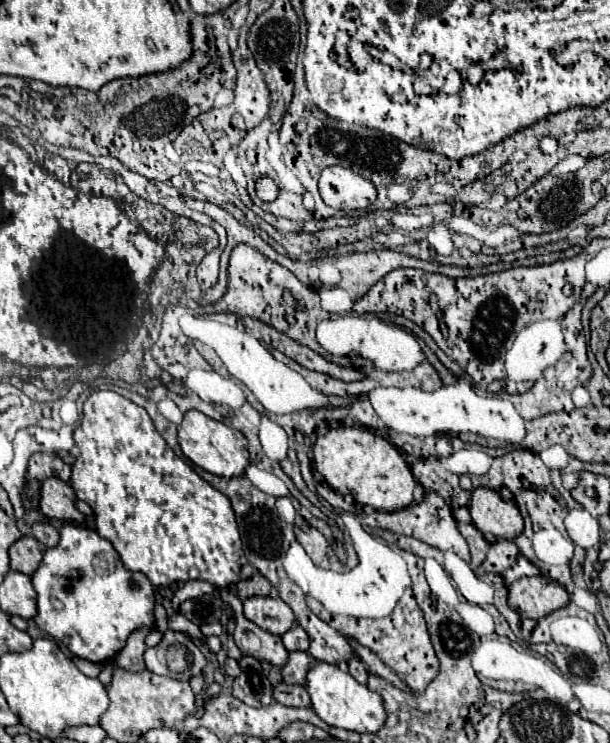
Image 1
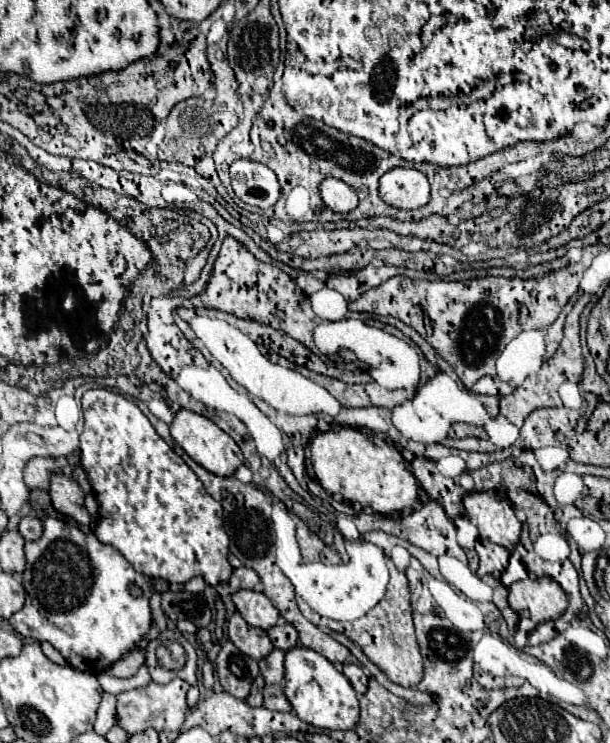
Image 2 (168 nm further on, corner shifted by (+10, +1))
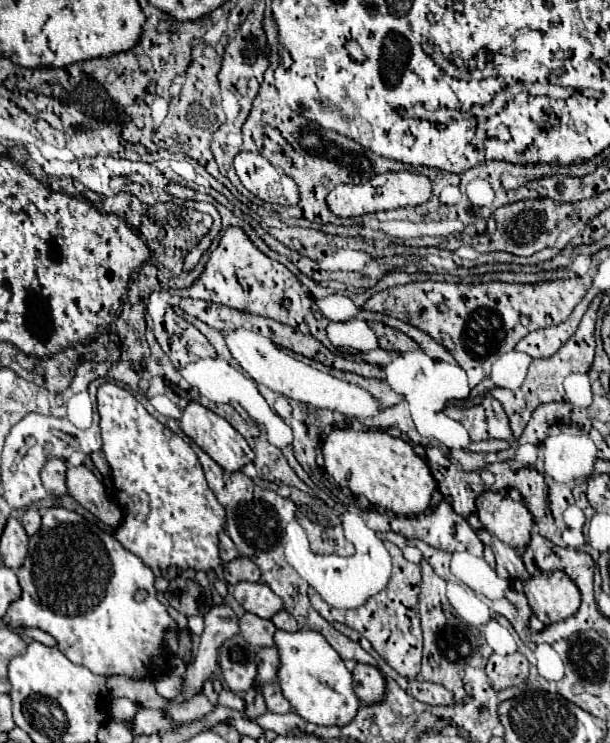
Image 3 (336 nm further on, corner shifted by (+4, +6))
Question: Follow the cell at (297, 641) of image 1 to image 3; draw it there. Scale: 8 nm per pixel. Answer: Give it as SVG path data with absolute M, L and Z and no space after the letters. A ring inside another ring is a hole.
M285 610L277 612L277 614L271 618L271 622L275 624L277 630L285 630L285 632L297 632L297 630L299 630L297 620L295 620L289 612L285 612Z

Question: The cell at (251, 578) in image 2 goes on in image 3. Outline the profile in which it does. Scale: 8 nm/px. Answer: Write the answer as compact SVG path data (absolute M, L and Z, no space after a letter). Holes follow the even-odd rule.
M245 556L235 558L233 562L225 564L225 580L231 586L235 586L237 582L259 582L259 578L261 578L259 566Z

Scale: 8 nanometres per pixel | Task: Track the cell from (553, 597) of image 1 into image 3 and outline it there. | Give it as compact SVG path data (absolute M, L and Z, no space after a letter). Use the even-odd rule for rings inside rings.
M549 572L523 582L525 596L533 614L543 624L553 624L579 610L581 594L565 572Z

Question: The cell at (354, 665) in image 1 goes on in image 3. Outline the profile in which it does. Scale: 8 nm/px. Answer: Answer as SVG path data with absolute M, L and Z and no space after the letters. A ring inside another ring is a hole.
M357 664L353 670L353 688L359 700L363 700L365 704L373 704L383 698L385 678L375 666Z

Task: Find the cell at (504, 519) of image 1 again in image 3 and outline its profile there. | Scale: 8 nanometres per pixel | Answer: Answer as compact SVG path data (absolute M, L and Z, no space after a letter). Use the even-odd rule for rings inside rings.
M487 490L477 496L475 504L477 516L491 536L511 548L525 548L529 544L533 516L521 500L515 500L503 492Z

